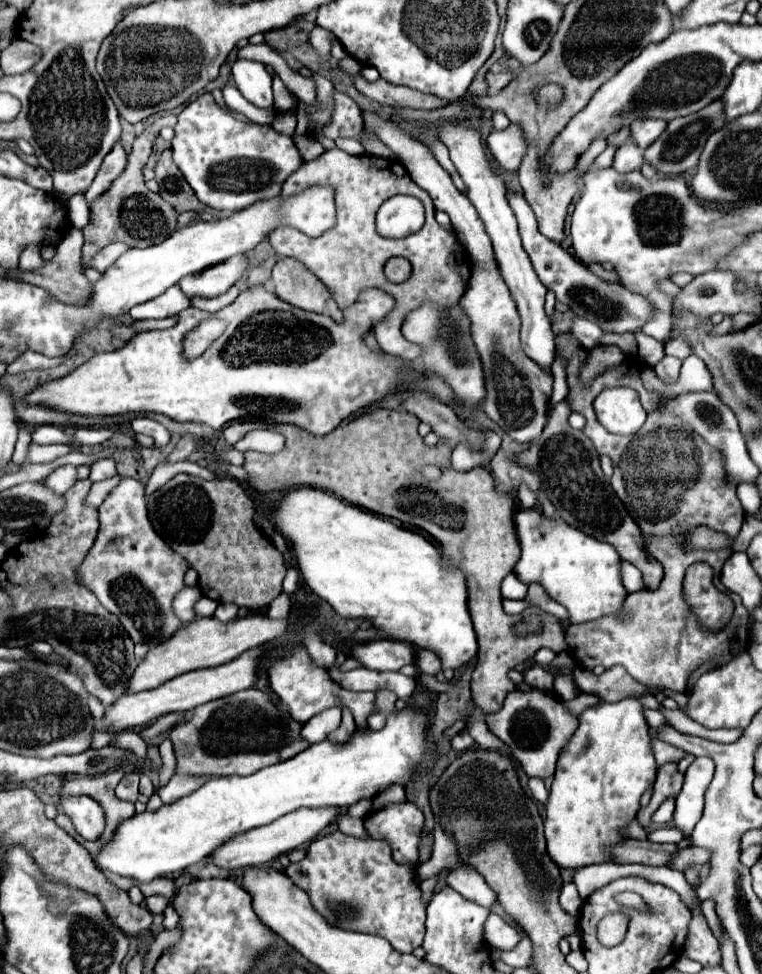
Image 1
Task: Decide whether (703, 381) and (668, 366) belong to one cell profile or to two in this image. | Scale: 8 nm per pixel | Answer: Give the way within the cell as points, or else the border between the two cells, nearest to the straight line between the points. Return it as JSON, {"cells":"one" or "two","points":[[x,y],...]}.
{"cells":"two","points":[[653,368],[655,370],[655,373],[658,375],[658,378],[661,378],[666,382],[673,382],[678,379],[680,368],[682,367],[682,361]]}

